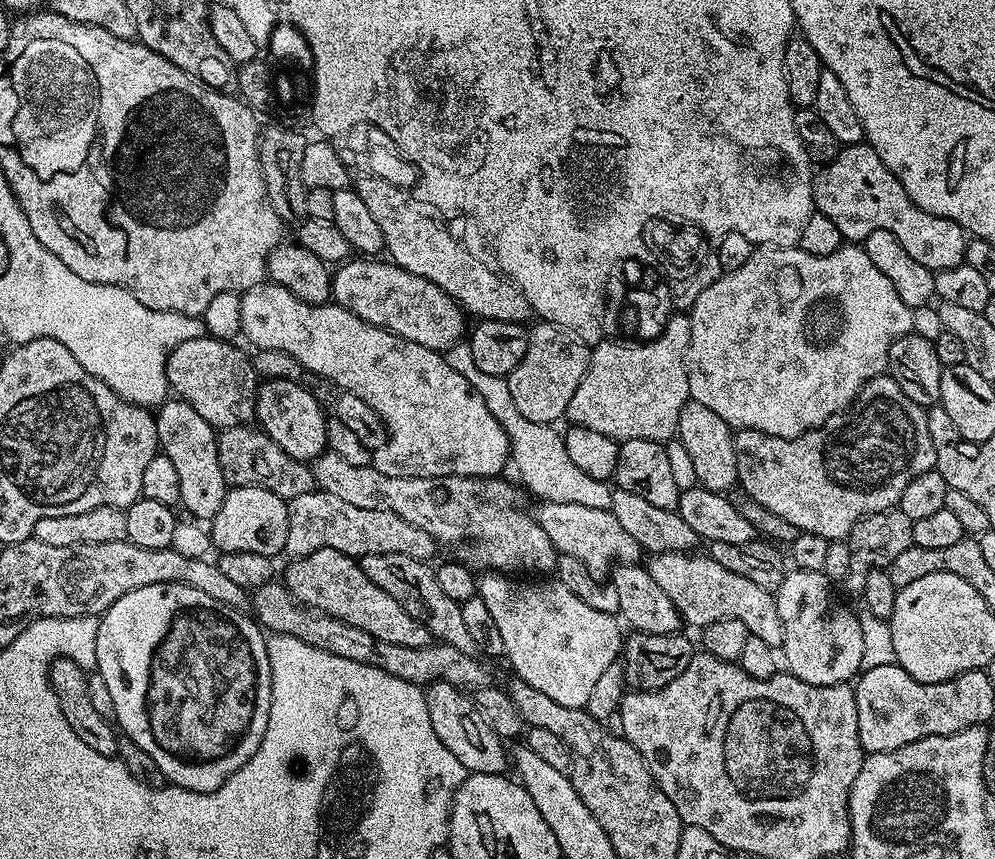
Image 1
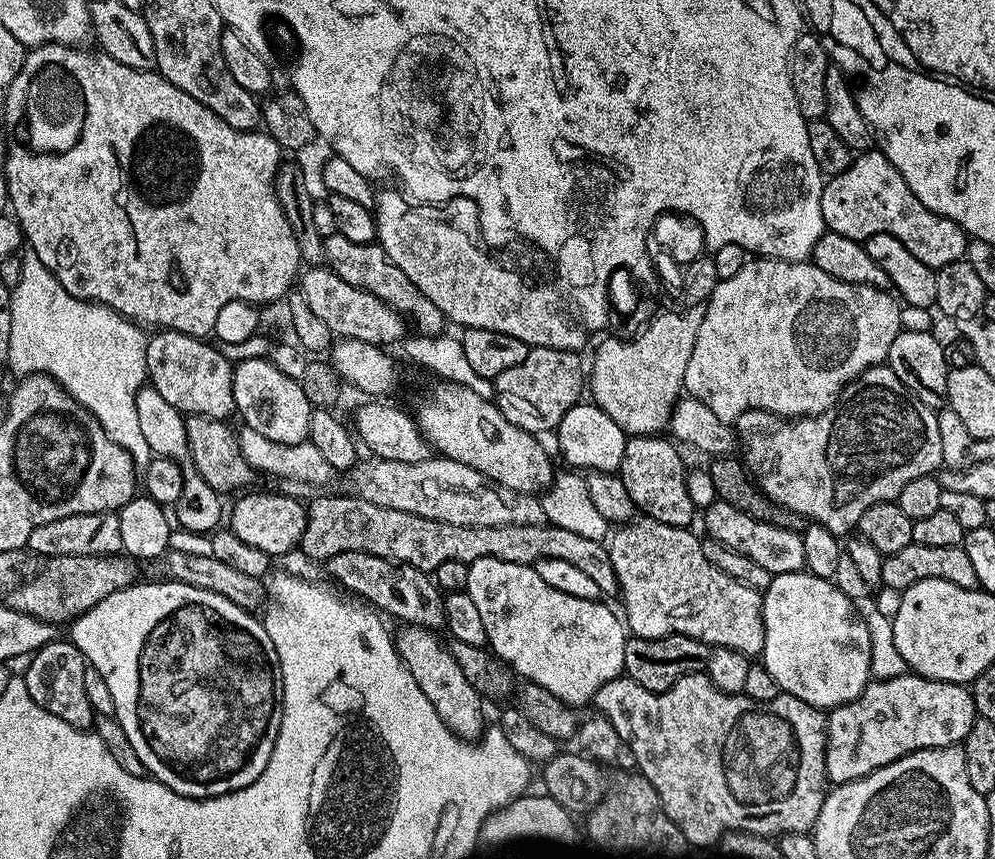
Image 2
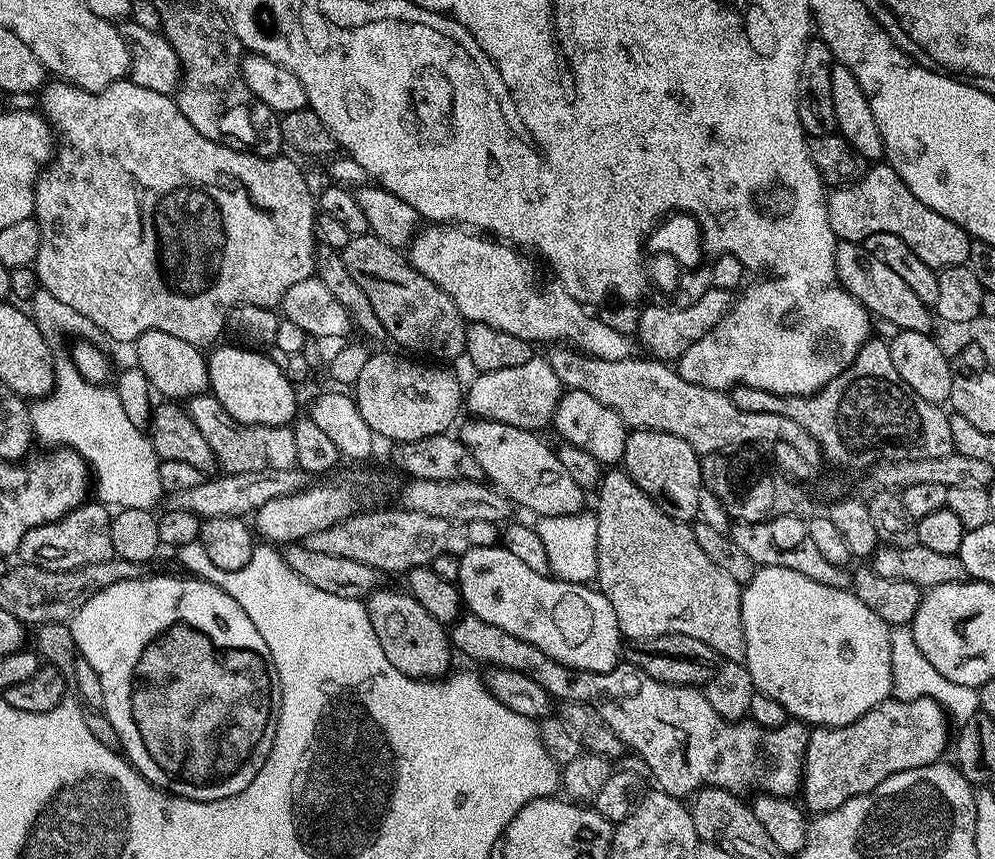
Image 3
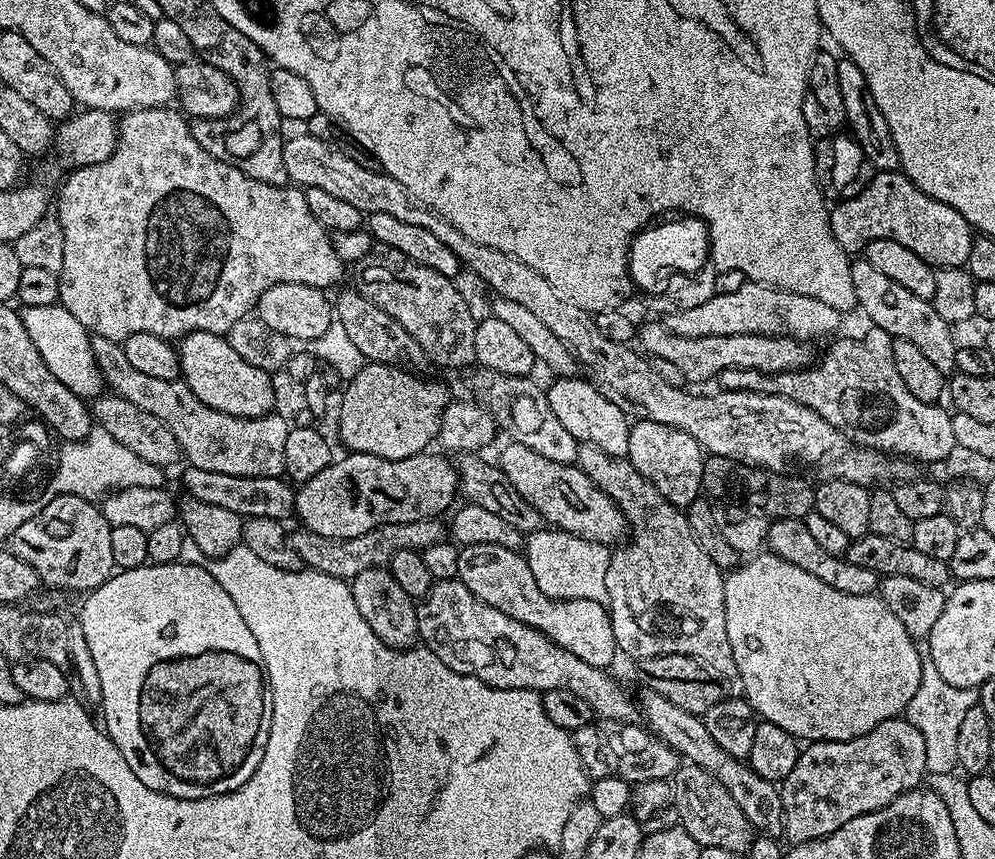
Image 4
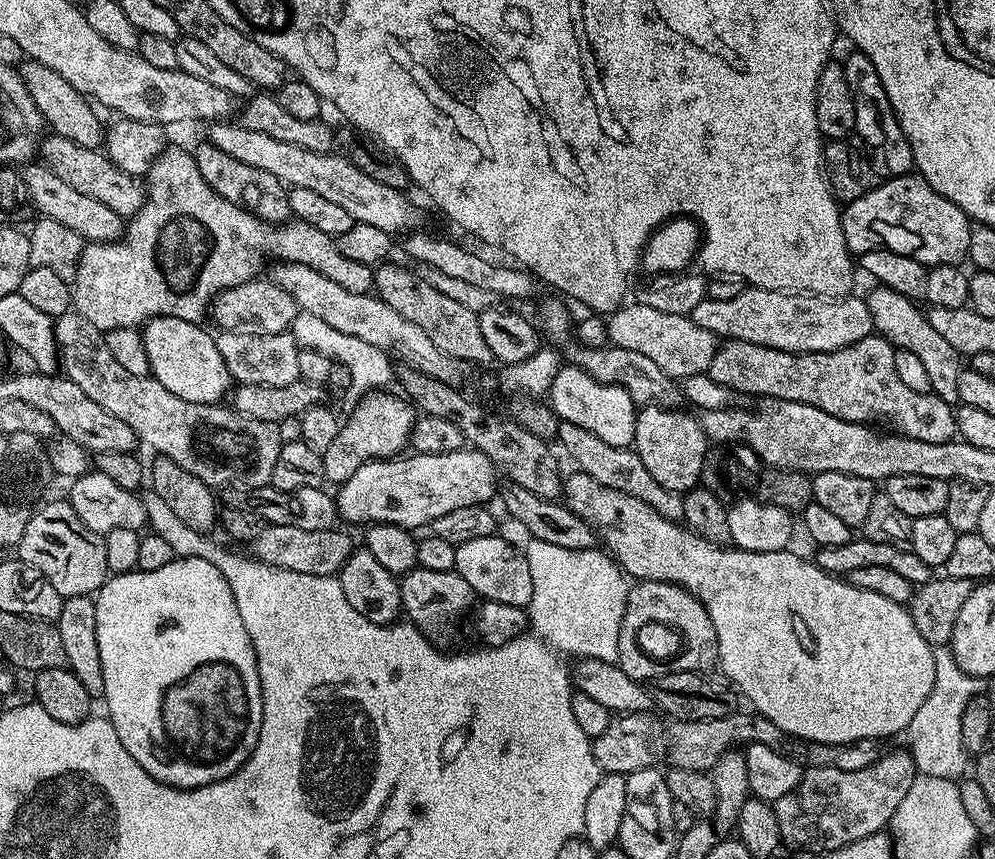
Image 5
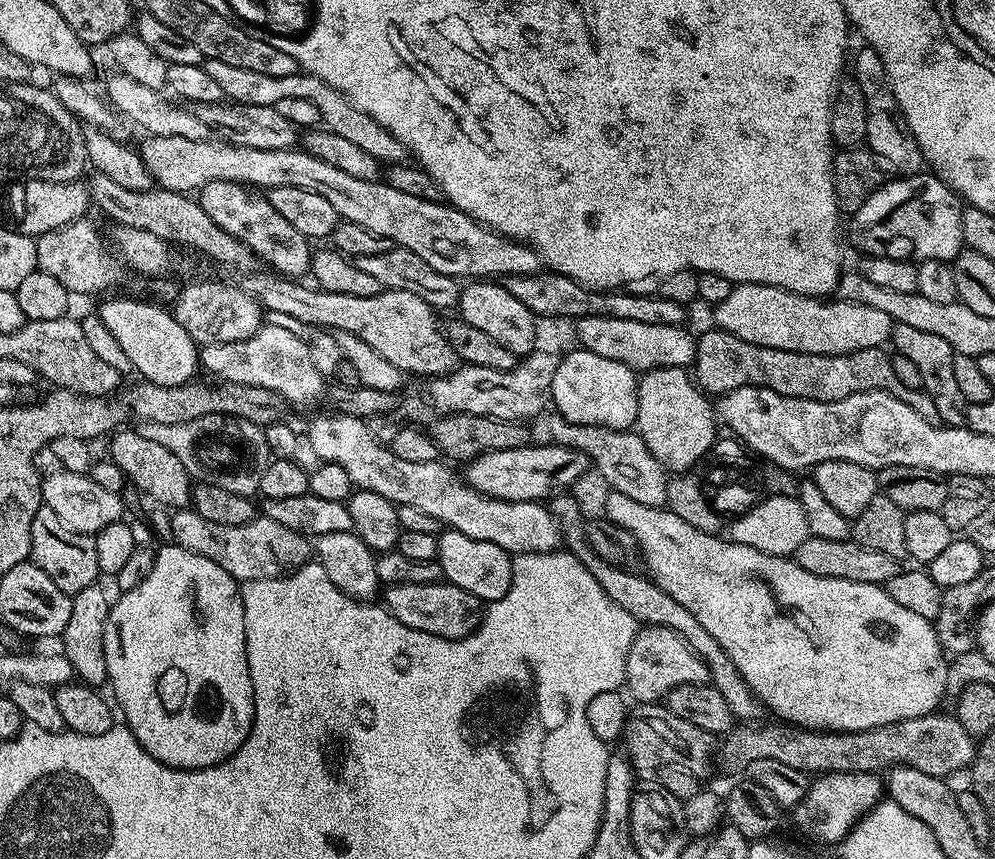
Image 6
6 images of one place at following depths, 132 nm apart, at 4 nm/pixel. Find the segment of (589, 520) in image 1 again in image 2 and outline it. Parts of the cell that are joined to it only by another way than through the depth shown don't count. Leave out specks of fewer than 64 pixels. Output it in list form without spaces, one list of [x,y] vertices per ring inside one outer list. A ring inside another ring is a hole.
[[[441,455],[413,464],[379,458],[367,459],[361,459],[347,473],[346,479],[352,483],[351,495],[359,500],[374,502],[374,506],[406,510],[406,514],[445,520],[454,526],[526,526],[544,520],[544,506],[539,495],[510,490],[462,462],[454,462]]]

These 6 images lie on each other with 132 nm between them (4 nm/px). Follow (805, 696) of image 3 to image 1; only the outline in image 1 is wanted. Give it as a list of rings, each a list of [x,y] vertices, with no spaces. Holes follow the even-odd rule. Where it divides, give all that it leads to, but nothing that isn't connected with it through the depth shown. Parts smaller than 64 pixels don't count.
[[[792,570],[785,575],[780,591],[775,593],[784,627],[783,663],[791,675],[814,686],[851,681],[862,669],[860,617],[832,600],[831,587],[833,585],[823,572]]]

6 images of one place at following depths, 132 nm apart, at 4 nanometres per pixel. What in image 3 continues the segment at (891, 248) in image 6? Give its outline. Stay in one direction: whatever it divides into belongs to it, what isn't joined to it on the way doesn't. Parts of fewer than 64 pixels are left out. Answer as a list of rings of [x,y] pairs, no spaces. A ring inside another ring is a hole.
[[[887,162],[873,163],[861,180],[833,187],[826,199],[830,230],[834,230],[837,241],[862,242],[870,234],[898,234],[926,266],[943,270],[967,265],[972,237],[962,226],[950,222],[950,218],[942,218],[938,210],[930,210],[930,206],[918,202],[918,198],[910,194],[910,186],[898,178]]]

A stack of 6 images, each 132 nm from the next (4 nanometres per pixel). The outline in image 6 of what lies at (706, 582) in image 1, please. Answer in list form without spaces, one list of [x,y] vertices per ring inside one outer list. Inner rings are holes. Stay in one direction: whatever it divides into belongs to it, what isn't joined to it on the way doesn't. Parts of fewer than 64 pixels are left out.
[[[552,414],[548,420],[548,432],[553,441],[564,448],[572,448],[576,452],[586,454],[591,467],[609,485],[611,491],[626,494],[626,498],[634,498],[634,502],[653,504],[655,508],[666,505],[666,486],[670,479],[669,473],[650,454],[646,442],[642,442],[640,433],[635,430],[619,428],[603,428],[589,424],[575,424],[564,416]],[[644,626],[637,631],[634,642],[626,654],[624,671],[626,688],[632,691],[631,699],[640,704],[663,701],[670,690],[687,684],[709,683],[708,668],[698,653],[672,628]]]

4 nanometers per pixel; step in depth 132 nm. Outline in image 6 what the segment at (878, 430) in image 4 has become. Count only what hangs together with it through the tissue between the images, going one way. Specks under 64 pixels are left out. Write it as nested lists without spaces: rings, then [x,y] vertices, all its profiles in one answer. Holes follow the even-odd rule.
[[[711,331],[699,333],[696,342],[694,380],[705,393],[713,397],[725,396],[730,390],[738,390],[751,384],[759,388],[769,388],[783,396],[810,398],[818,402],[834,402],[850,398],[850,394],[866,390],[882,390],[898,396],[902,402],[906,402],[906,406],[922,414],[926,422],[935,424],[940,420],[938,410],[927,392],[902,386],[902,382],[898,382],[897,376],[894,375],[892,356],[884,348],[858,350],[841,356],[823,356],[754,346],[750,342],[742,342],[742,338],[734,338],[734,334],[729,332]]]

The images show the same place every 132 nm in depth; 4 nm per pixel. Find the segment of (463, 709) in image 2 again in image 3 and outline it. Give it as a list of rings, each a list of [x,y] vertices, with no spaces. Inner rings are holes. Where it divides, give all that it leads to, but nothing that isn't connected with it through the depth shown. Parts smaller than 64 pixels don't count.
[[[381,586],[366,597],[366,607],[374,634],[378,634],[382,654],[390,658],[394,670],[402,670],[402,674],[415,680],[435,680],[449,675],[454,657],[449,633],[445,625],[430,618],[426,609],[418,606],[418,602],[407,591],[395,592],[392,588]]]

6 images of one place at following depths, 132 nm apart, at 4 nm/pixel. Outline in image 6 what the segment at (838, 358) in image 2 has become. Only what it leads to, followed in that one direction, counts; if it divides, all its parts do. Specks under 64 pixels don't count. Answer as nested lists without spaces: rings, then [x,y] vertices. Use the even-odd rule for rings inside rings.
[[[583,316],[575,325],[579,347],[602,354],[602,358],[614,358],[614,362],[622,362],[640,374],[651,368],[687,369],[696,358],[697,337],[678,324],[658,326],[654,322],[630,322],[630,318]]]

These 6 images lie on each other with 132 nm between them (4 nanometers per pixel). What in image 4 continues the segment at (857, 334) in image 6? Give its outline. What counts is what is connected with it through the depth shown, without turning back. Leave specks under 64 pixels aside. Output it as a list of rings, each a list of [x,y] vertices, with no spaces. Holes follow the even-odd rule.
[[[746,282],[742,290],[734,294],[717,292],[710,302],[702,306],[693,306],[690,310],[678,310],[663,317],[662,323],[675,334],[686,338],[699,336],[737,336],[754,334],[755,336],[792,336],[795,340],[813,342],[819,336],[831,337],[842,320],[842,313],[818,298],[806,298],[802,294],[783,292],[781,288],[770,288],[767,284]]]

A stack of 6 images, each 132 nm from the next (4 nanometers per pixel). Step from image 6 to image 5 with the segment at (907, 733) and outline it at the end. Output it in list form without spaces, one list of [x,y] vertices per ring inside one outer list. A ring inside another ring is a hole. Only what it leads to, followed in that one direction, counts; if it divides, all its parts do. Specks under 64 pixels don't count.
[[[737,710],[730,716],[709,720],[685,720],[679,725],[681,728],[669,727],[666,732],[667,763],[673,768],[708,774],[718,762],[718,758],[722,758],[722,754],[733,751],[734,746],[761,744],[770,746],[770,750],[778,750],[778,754],[786,754],[791,760],[803,762],[808,768],[837,768],[849,772],[865,769],[882,754],[881,745],[875,740],[859,740],[845,744],[810,742],[786,734],[786,730],[778,730],[778,726],[770,722],[770,718],[752,710],[747,711]]]

